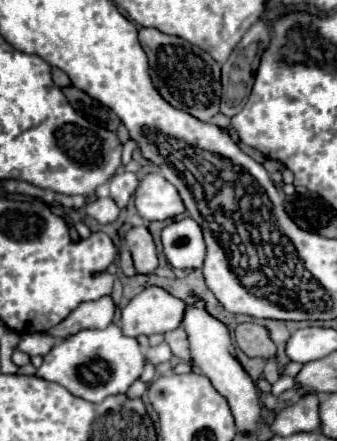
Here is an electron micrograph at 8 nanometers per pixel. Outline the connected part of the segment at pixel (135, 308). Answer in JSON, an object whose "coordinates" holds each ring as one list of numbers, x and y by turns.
{"coordinates":[[150,286,142,290,138,296,130,300,130,304,122,310,120,328,126,336,140,334,156,334,176,330,186,314,188,304,158,286]]}

